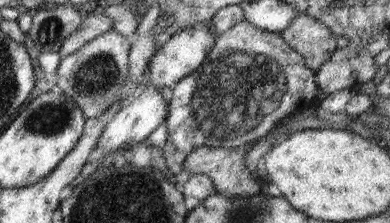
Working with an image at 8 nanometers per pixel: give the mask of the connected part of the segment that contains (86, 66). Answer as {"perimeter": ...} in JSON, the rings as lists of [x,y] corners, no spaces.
{"perimeter":[[[111,29],[103,35],[98,35],[95,39],[88,41],[81,46],[79,51],[65,56],[61,59],[57,68],[56,85],[65,97],[70,97],[83,113],[85,120],[99,118],[118,100],[118,95],[122,92],[126,79],[130,74],[129,71],[130,46],[124,35]]]}

